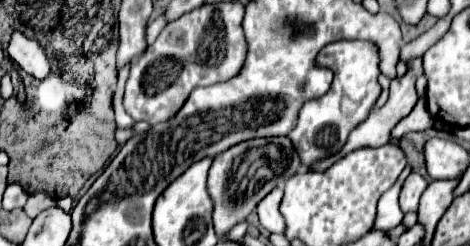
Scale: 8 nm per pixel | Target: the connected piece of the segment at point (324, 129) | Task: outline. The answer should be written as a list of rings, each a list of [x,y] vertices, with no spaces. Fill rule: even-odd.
[[[338,40],[328,44],[318,54],[318,64],[330,68],[334,72],[332,88],[326,96],[310,100],[304,104],[298,116],[296,128],[288,134],[296,144],[300,158],[306,166],[312,166],[318,160],[336,156],[348,140],[348,134],[360,126],[372,112],[372,106],[380,98],[382,86],[378,84],[380,76],[380,54],[374,42],[370,40]],[[330,126],[330,136],[328,136]]]

